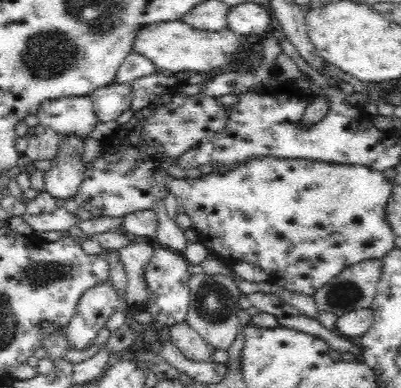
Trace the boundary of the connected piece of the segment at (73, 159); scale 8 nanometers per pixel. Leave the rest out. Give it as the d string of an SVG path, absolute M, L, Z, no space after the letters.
M62 135L59 151L51 159L49 171L44 171L46 191L55 199L73 197L85 179L86 163L83 162L85 139L79 135Z

